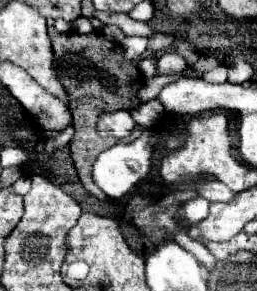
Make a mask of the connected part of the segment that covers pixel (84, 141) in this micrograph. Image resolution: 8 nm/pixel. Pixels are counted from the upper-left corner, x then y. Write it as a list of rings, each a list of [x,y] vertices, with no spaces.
[[[53,25],[47,27],[49,29],[49,39],[53,45],[53,63],[55,63],[55,71],[59,81],[63,83],[67,95],[69,95],[69,105],[71,105],[71,113],[73,113],[73,127],[75,127],[75,137],[69,143],[71,149],[71,157],[75,163],[75,169],[79,173],[79,181],[83,183],[83,187],[87,189],[87,193],[91,193],[93,197],[107,201],[107,195],[93,183],[91,179],[91,169],[93,163],[97,159],[97,155],[109,147],[113,147],[113,143],[117,141],[115,137],[99,137],[97,135],[97,119],[95,115],[99,113],[115,113],[119,109],[135,109],[141,105],[137,93],[141,89],[141,85],[145,83],[145,77],[139,71],[139,61],[141,59],[149,59],[155,57],[157,51],[163,51],[167,47],[173,45],[175,37],[173,35],[165,35],[165,33],[153,33],[149,37],[149,45],[143,57],[127,63],[123,61],[121,53],[121,45],[119,43],[111,43],[107,39],[103,39],[101,35],[81,35],[81,33],[59,33],[55,31]]]

